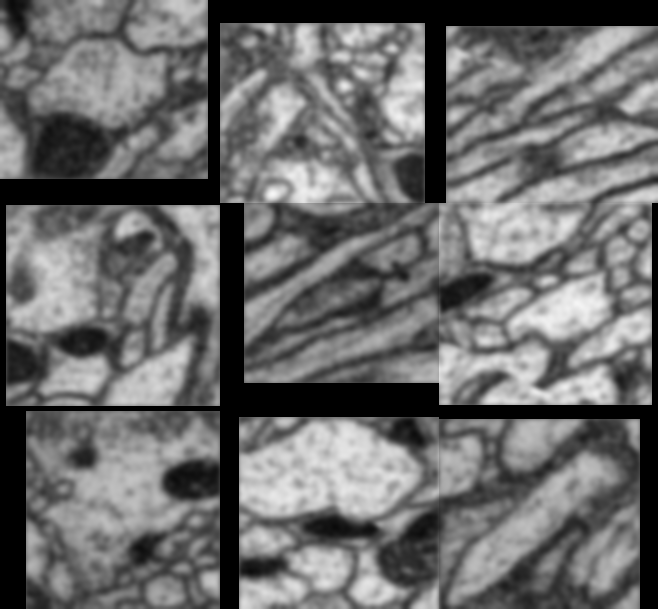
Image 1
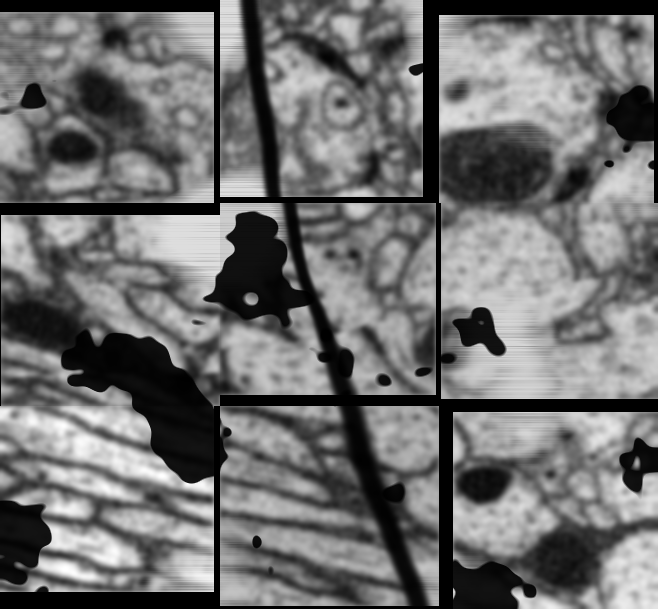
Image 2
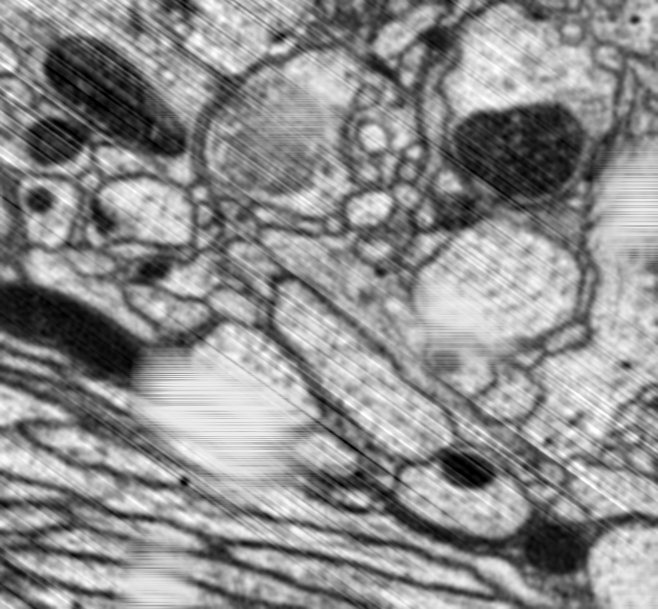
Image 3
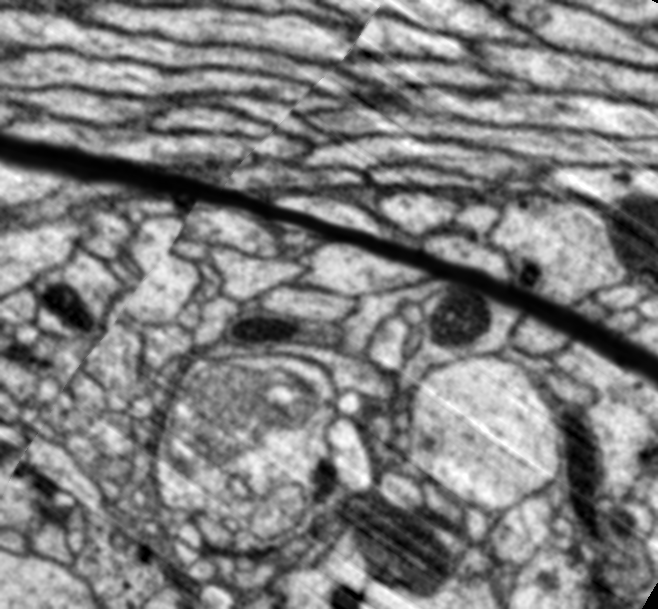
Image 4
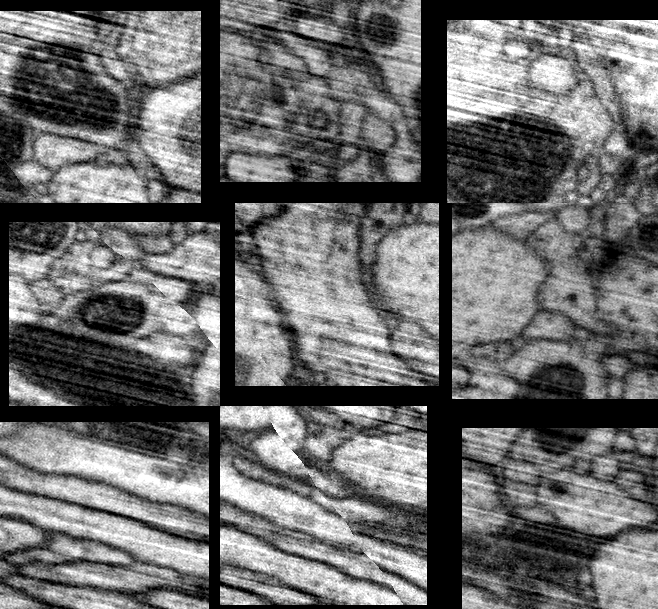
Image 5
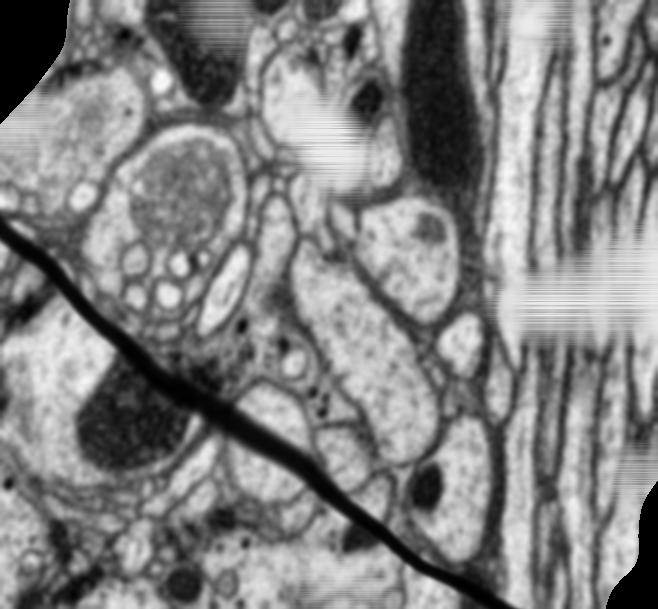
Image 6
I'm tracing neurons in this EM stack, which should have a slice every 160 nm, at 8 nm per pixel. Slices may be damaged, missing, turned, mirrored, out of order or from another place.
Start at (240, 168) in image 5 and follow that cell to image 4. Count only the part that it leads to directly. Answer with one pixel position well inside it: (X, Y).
(353, 464)

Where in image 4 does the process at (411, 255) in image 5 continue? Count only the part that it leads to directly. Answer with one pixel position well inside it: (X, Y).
(480, 429)

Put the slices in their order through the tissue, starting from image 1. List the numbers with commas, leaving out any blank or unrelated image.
1, 4, 2, 3, 6, 5

